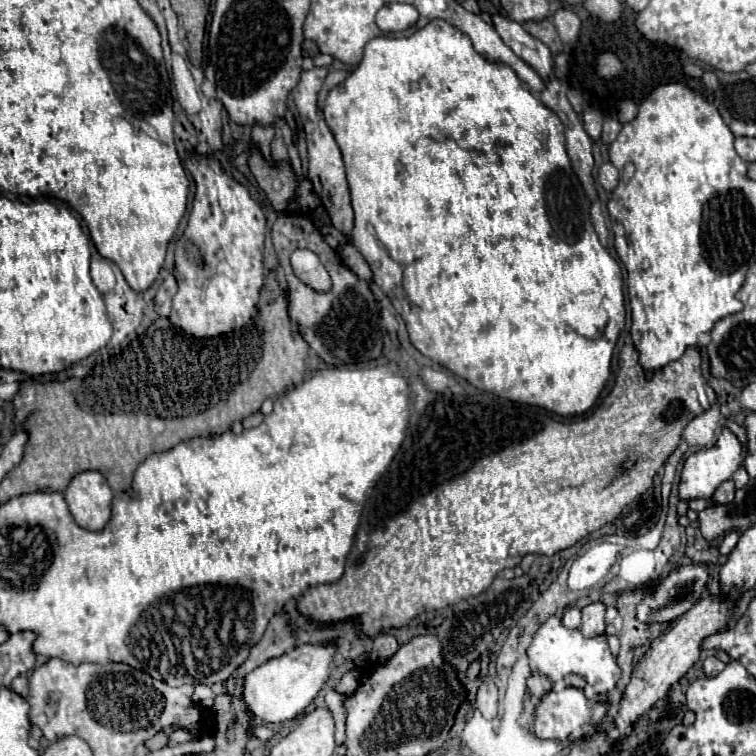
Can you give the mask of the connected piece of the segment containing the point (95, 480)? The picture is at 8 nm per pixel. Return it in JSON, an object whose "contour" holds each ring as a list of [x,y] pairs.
{"contour":[[[87,470],[77,474],[67,490],[65,500],[73,520],[87,530],[103,530],[111,518],[113,490],[99,472]]]}

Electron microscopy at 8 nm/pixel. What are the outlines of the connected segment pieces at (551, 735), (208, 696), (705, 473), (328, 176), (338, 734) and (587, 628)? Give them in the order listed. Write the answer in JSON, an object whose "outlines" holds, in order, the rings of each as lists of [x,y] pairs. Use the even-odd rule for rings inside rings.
{"outlines":[[[[579,688],[551,690],[535,706],[533,732],[537,738],[563,740],[575,726],[591,722],[591,708],[593,704]]],[[[195,686],[193,700],[195,700],[195,704],[201,706],[201,708],[211,708],[211,706],[213,706],[213,700],[215,700],[215,694],[211,692],[209,686]]],[[[723,428],[717,442],[711,448],[699,450],[685,460],[683,470],[681,470],[681,482],[679,482],[679,498],[691,500],[691,498],[713,496],[713,492],[719,488],[719,484],[729,480],[739,466],[741,466],[741,442],[729,428]]],[[[313,68],[309,72],[301,72],[301,80],[299,84],[291,90],[295,104],[297,104],[297,112],[299,118],[303,122],[303,130],[305,130],[305,140],[307,140],[307,150],[309,150],[309,168],[307,168],[307,176],[313,182],[315,194],[321,198],[323,206],[327,208],[333,226],[343,232],[345,238],[351,236],[351,228],[353,228],[353,208],[351,208],[351,200],[349,200],[349,186],[347,186],[347,178],[345,178],[345,166],[343,166],[343,158],[339,152],[339,146],[331,134],[331,130],[327,128],[319,106],[317,106],[317,94],[323,86],[323,80],[327,76],[327,68]]],[[[329,694],[330,698],[327,698],[326,696],[326,707],[331,710],[331,714],[334,719],[335,723],[335,742],[337,744],[343,744],[346,739],[346,724],[345,724],[345,718],[346,718],[346,708],[344,706],[344,696],[340,695],[331,695]],[[338,697],[338,698],[337,698]]],[[[601,602],[585,606],[581,634],[585,638],[593,638],[593,636],[601,636],[603,632],[605,632],[605,606]]]]}

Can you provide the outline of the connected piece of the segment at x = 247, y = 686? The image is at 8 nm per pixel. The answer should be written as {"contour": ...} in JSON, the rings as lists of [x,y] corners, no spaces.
{"contour":[[[329,640],[321,644],[301,644],[279,658],[267,660],[243,678],[245,704],[249,706],[249,710],[253,710],[255,716],[263,718],[265,722],[285,722],[295,718],[313,702],[317,692],[327,682],[335,652],[337,644]]]}

